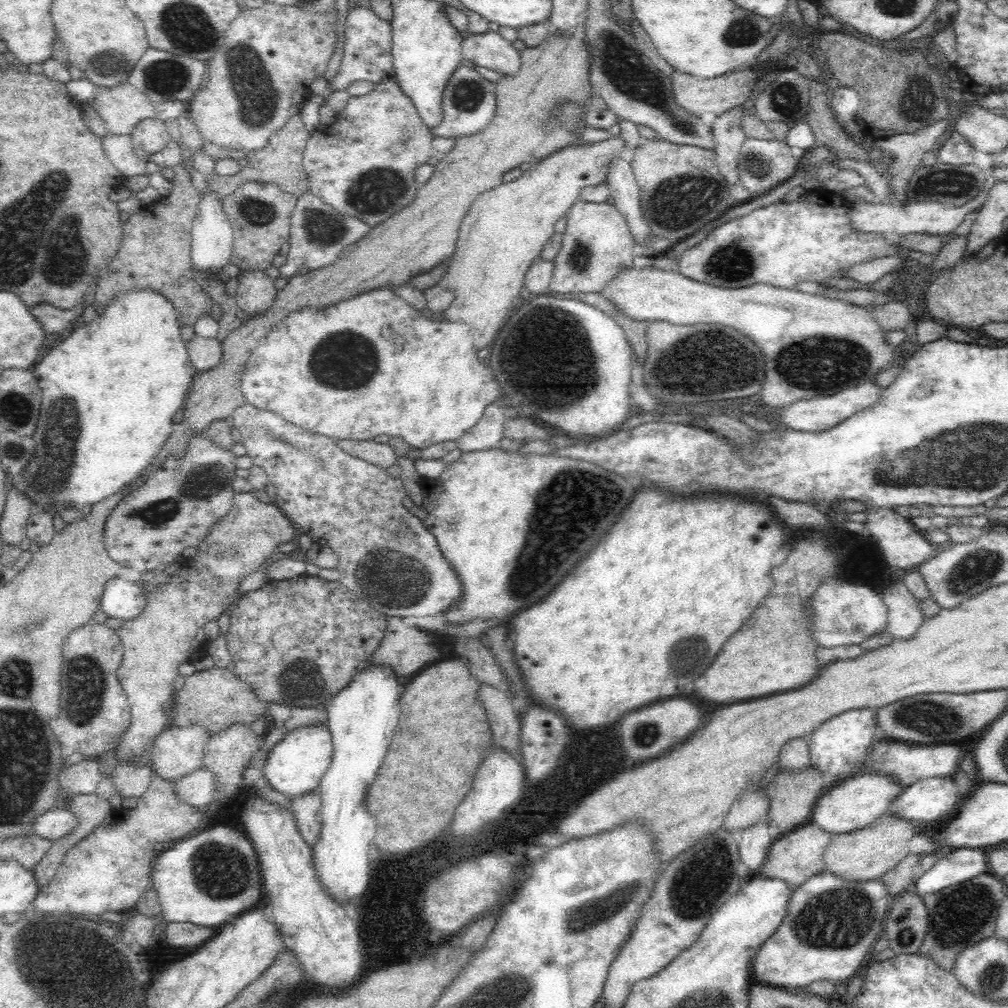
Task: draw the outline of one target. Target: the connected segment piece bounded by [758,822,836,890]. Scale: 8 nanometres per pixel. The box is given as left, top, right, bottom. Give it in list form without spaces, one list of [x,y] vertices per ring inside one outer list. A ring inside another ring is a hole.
[[[810,822],[806,826],[800,826],[800,828],[784,834],[784,836],[780,836],[770,846],[766,862],[760,868],[758,876],[762,876],[762,878],[782,878],[784,882],[788,882],[790,890],[796,890],[806,880],[824,872],[824,850],[830,844],[832,836],[836,836],[836,834],[830,834],[830,832],[822,830],[818,824],[810,824]]]

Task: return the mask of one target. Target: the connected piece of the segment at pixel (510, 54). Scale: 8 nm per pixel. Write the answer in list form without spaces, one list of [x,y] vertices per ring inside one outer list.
[[[500,32],[470,34],[462,44],[462,60],[490,68],[502,78],[516,76],[522,66],[520,52],[514,48],[514,44],[504,40]]]

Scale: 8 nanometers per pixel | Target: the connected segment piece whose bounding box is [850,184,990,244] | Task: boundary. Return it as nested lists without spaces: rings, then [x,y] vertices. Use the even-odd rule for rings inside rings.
[[[990,184],[984,186],[984,190],[978,194],[978,198],[972,198],[964,206],[950,206],[946,202],[902,202],[902,204],[850,204],[850,220],[852,228],[866,232],[866,234],[884,234],[892,244],[898,244],[898,238],[906,234],[932,234],[932,236],[946,236],[950,238],[954,230],[962,224],[964,216],[976,210],[984,200],[988,200],[988,188]]]

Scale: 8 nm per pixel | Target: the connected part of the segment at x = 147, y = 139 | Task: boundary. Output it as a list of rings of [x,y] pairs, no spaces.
[[[142,120],[134,130],[132,130],[132,142],[136,150],[144,150],[146,154],[154,156],[160,150],[164,150],[170,144],[172,134],[168,132],[166,124],[162,120]]]

